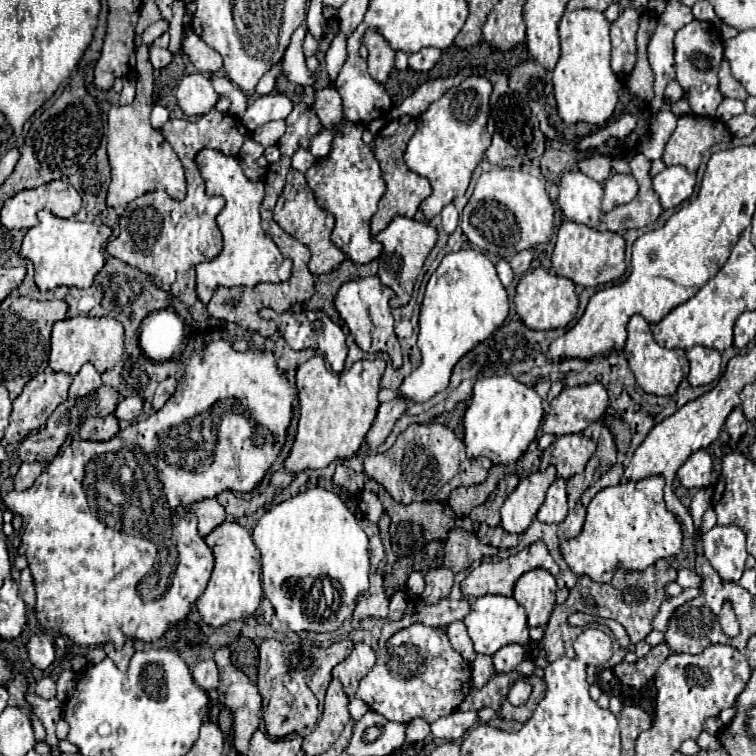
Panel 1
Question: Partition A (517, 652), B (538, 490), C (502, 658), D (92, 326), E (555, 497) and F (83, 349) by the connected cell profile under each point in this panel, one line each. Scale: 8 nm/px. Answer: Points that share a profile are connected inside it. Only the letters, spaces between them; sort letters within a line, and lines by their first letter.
A C
B
D F
E

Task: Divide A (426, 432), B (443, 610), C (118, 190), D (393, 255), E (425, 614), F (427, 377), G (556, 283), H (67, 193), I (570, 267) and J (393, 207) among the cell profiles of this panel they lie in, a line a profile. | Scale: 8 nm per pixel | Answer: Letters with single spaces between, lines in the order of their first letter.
A
B E
C
D
F
G
H
I
J

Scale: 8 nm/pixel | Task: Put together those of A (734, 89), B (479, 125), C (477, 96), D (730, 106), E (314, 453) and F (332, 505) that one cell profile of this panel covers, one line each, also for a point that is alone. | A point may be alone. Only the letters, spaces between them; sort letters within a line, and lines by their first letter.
A
B C
D
E
F

